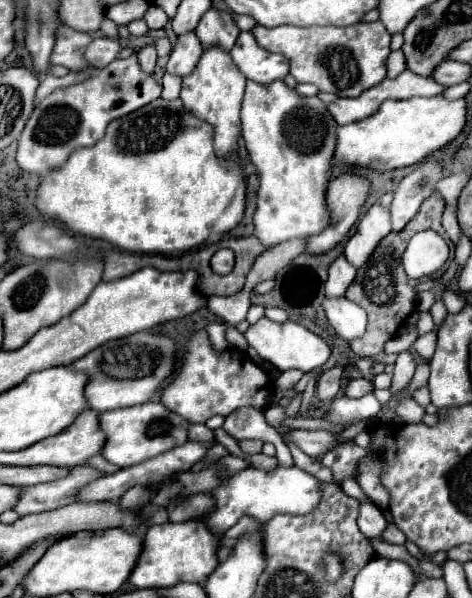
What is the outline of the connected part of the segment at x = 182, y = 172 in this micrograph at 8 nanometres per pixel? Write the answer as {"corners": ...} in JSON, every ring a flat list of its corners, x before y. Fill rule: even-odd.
{"corners":[[158,98,136,112,112,120,102,140,90,148,76,148,62,168,58,166,42,176,36,188,36,208,44,220,58,220,74,234,106,240,124,252,178,256,200,248,210,234,232,230,242,220,246,204,240,160,234,160,238,172,230,164,218,164,210,136,214,136,210,126,190,116,180,100]]}

